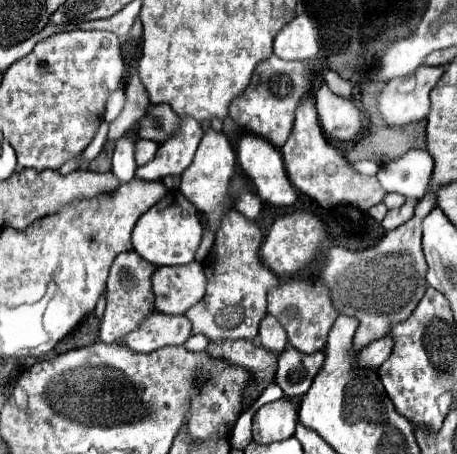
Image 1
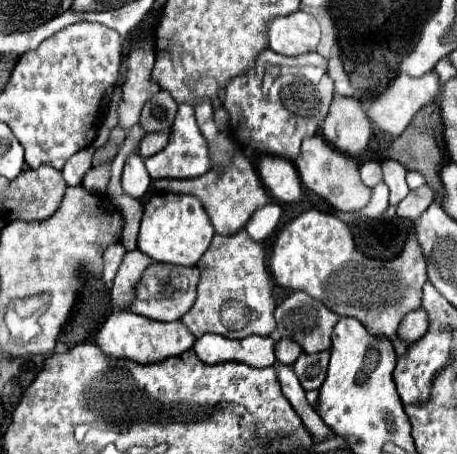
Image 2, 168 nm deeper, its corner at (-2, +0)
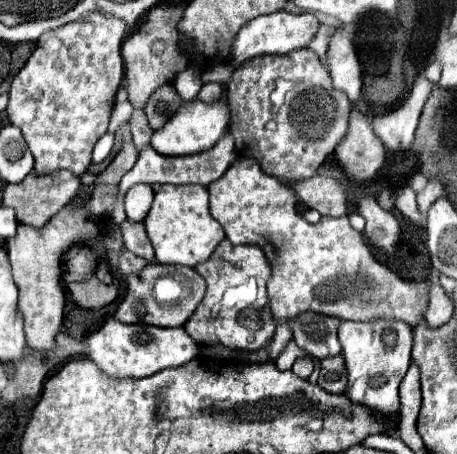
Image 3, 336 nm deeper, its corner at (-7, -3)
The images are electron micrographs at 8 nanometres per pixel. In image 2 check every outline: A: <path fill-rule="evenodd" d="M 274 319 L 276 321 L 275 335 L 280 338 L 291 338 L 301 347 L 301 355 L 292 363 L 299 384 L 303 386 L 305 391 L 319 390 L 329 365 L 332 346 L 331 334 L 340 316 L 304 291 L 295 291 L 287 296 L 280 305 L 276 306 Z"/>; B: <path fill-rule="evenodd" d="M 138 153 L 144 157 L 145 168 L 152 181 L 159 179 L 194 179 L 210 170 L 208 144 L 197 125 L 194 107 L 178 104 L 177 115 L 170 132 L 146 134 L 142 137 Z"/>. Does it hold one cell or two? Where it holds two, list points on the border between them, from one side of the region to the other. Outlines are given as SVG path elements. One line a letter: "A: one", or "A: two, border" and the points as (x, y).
A: two, border (329, 350), (326, 349), (314, 353), (302, 352)
B: two, border (170, 132), (166, 145), (144, 159)

